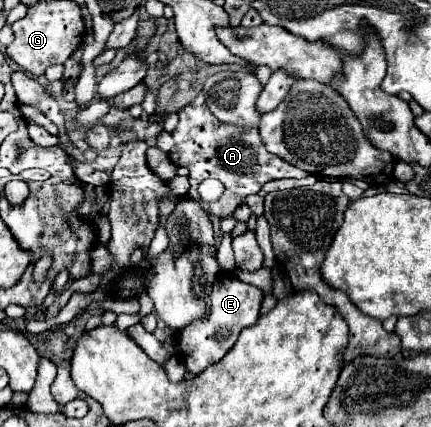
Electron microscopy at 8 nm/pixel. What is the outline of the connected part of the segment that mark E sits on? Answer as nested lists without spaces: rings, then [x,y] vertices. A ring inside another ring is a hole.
[[[218,274],[214,280],[212,292],[210,292],[210,308],[204,318],[192,320],[188,326],[184,326],[180,332],[174,334],[174,340],[178,344],[178,354],[186,366],[186,370],[194,376],[202,374],[208,366],[220,362],[224,354],[234,346],[238,334],[242,328],[254,324],[260,316],[260,306],[262,306],[262,290],[254,288],[252,284],[246,284],[234,274]]]

